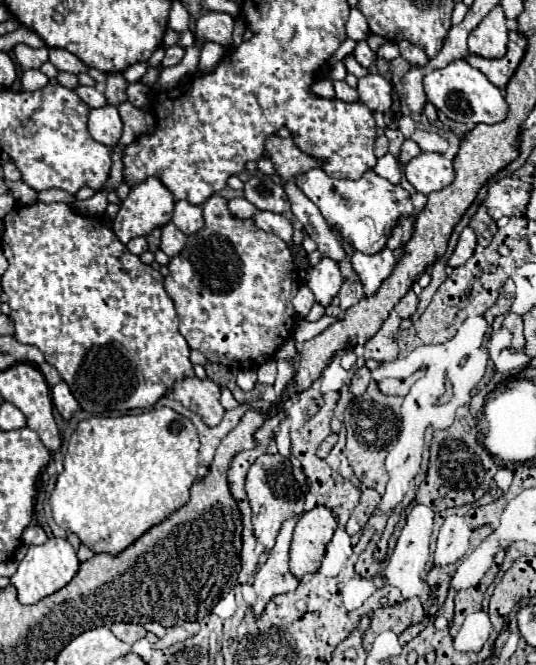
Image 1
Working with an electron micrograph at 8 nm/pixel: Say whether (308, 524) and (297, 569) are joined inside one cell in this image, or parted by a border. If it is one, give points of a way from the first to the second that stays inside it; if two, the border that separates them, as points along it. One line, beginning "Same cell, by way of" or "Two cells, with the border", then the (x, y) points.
Same cell, by way of (300, 546)

